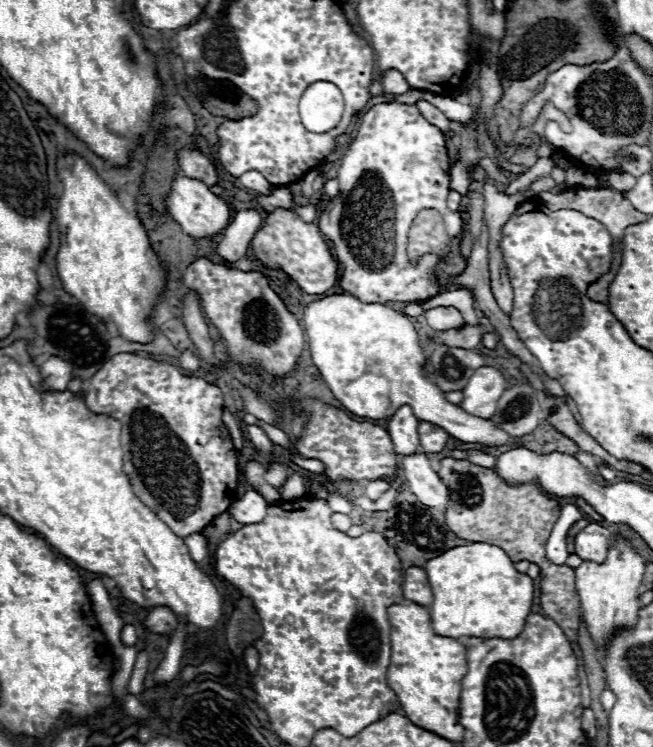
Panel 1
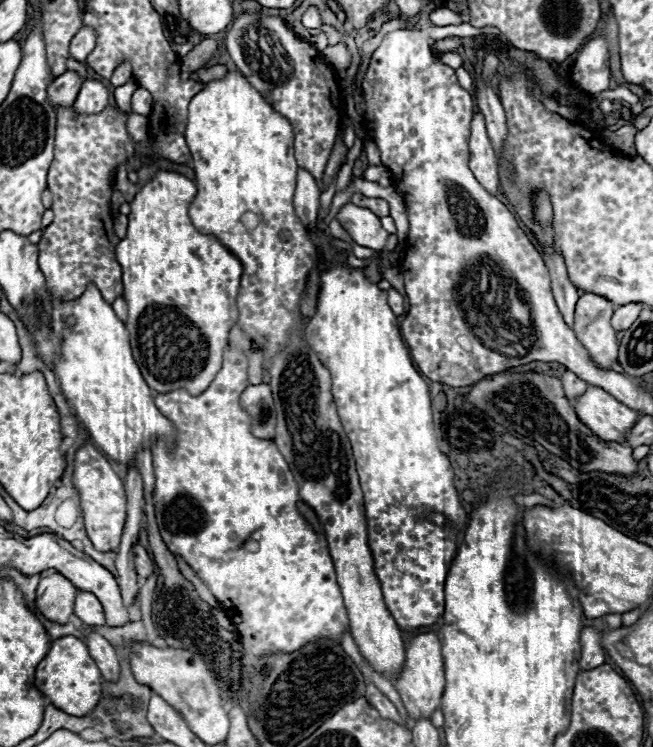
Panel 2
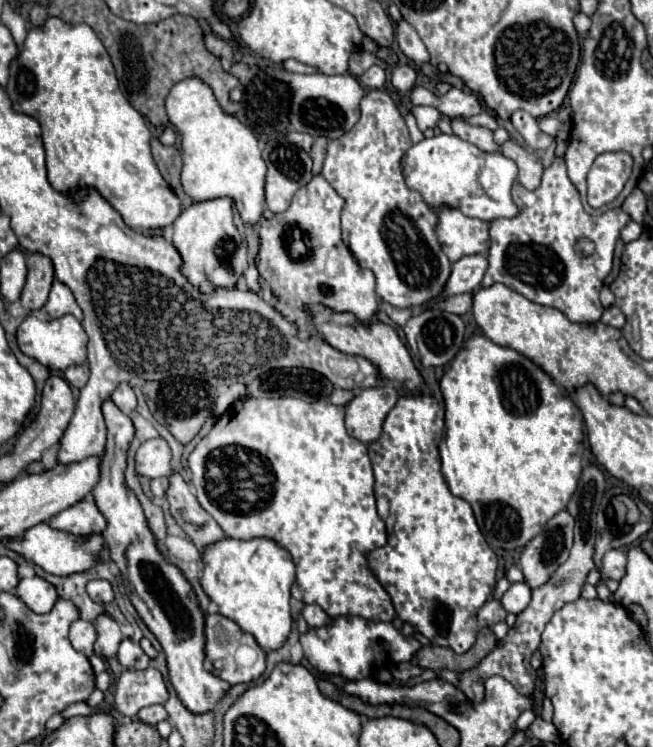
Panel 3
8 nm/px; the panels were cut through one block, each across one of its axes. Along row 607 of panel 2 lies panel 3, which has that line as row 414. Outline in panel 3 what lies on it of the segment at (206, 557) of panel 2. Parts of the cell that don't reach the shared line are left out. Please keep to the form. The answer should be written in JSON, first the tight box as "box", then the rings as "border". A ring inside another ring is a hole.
{"box":[188,398,394,622],"border":[[[244,398],[238,400],[228,408],[224,416],[218,418],[214,428],[206,438],[202,438],[192,454],[188,456],[188,468],[192,470],[192,486],[196,488],[196,498],[200,506],[216,520],[216,524],[224,530],[230,538],[254,538],[254,536],[266,536],[276,540],[282,548],[286,548],[292,554],[292,560],[296,564],[296,582],[292,586],[292,596],[296,596],[304,604],[318,604],[322,606],[330,616],[362,616],[372,620],[390,622],[394,620],[394,606],[388,596],[388,592],[378,584],[374,574],[370,572],[364,554],[368,550],[374,550],[378,546],[384,546],[386,542],[386,526],[384,520],[376,512],[376,498],[374,498],[374,474],[368,458],[366,444],[348,436],[344,428],[344,406],[334,406],[328,400],[314,400],[304,402],[298,398]]]}

